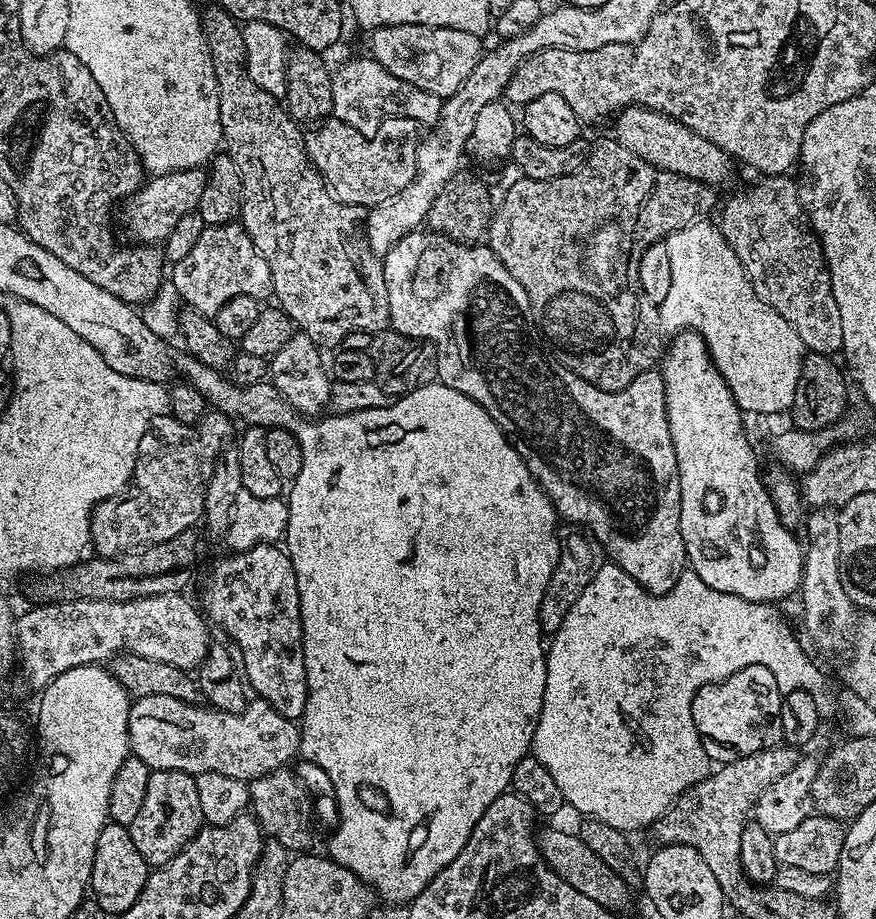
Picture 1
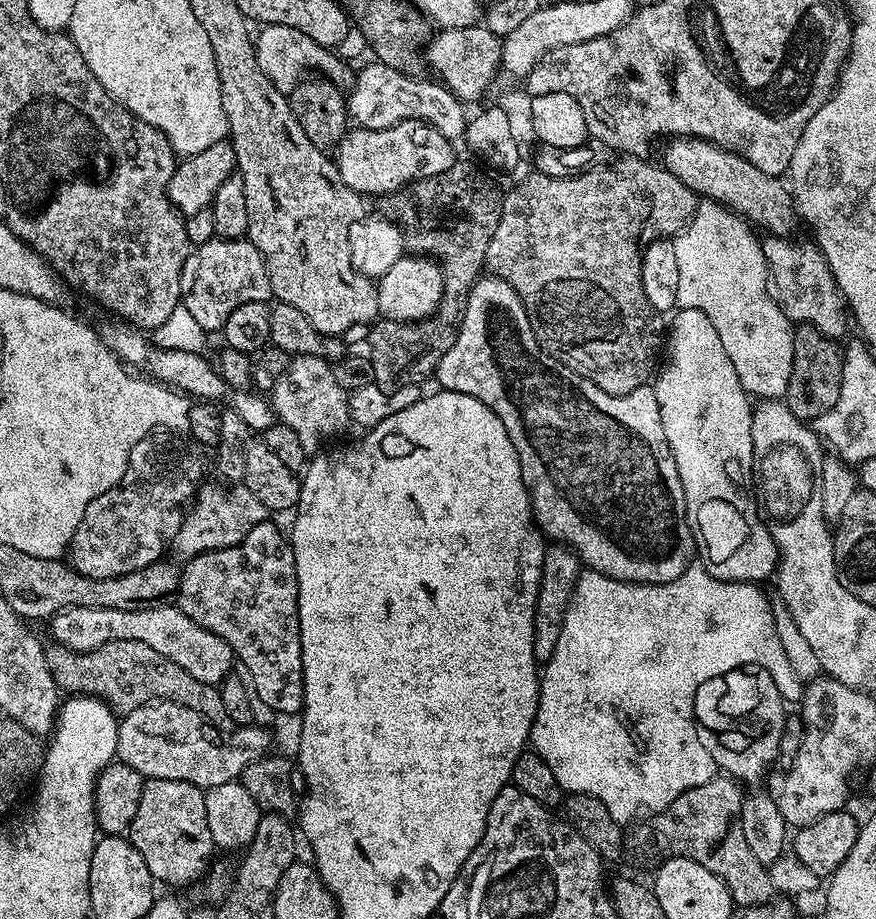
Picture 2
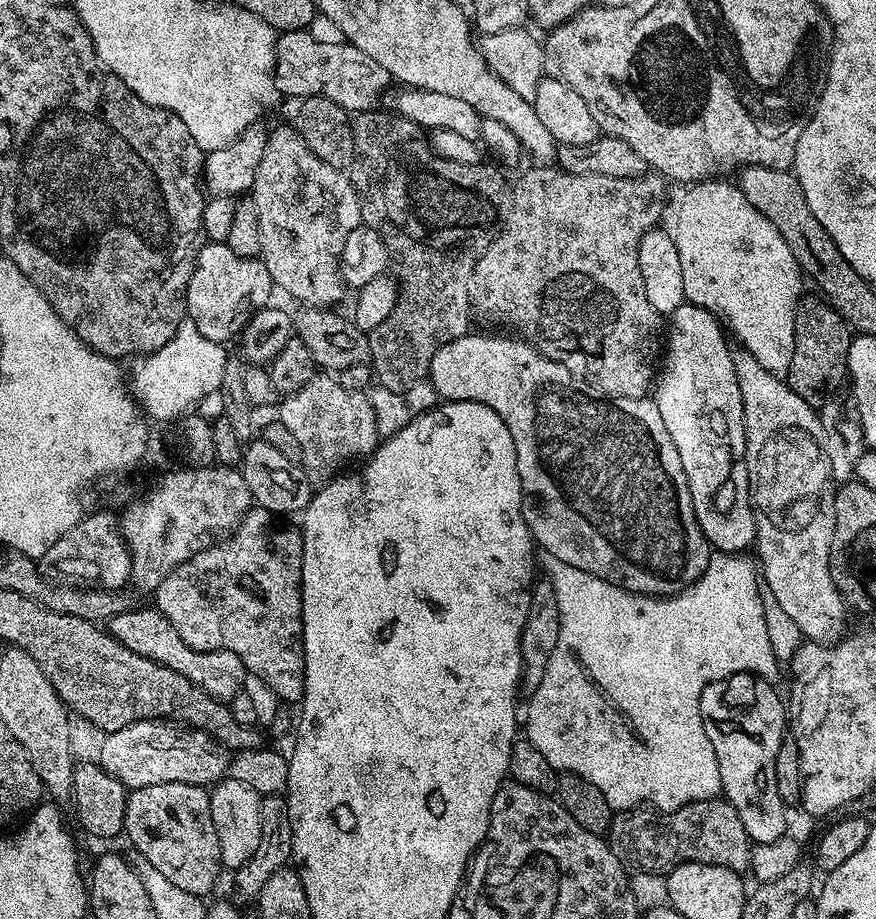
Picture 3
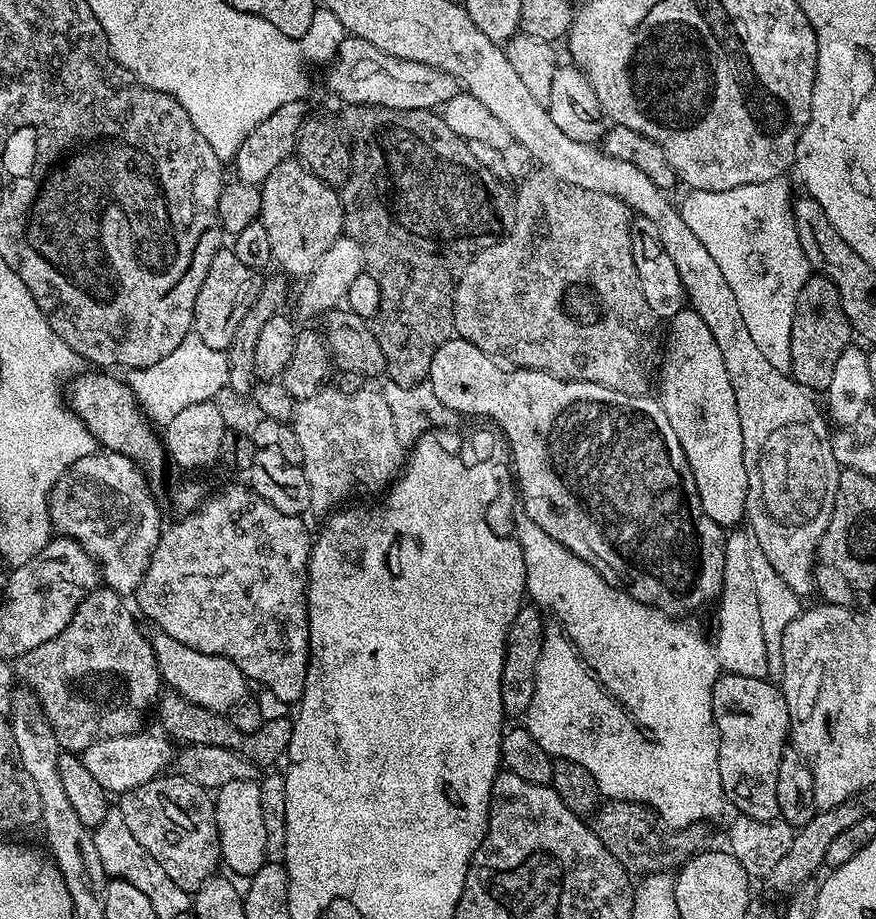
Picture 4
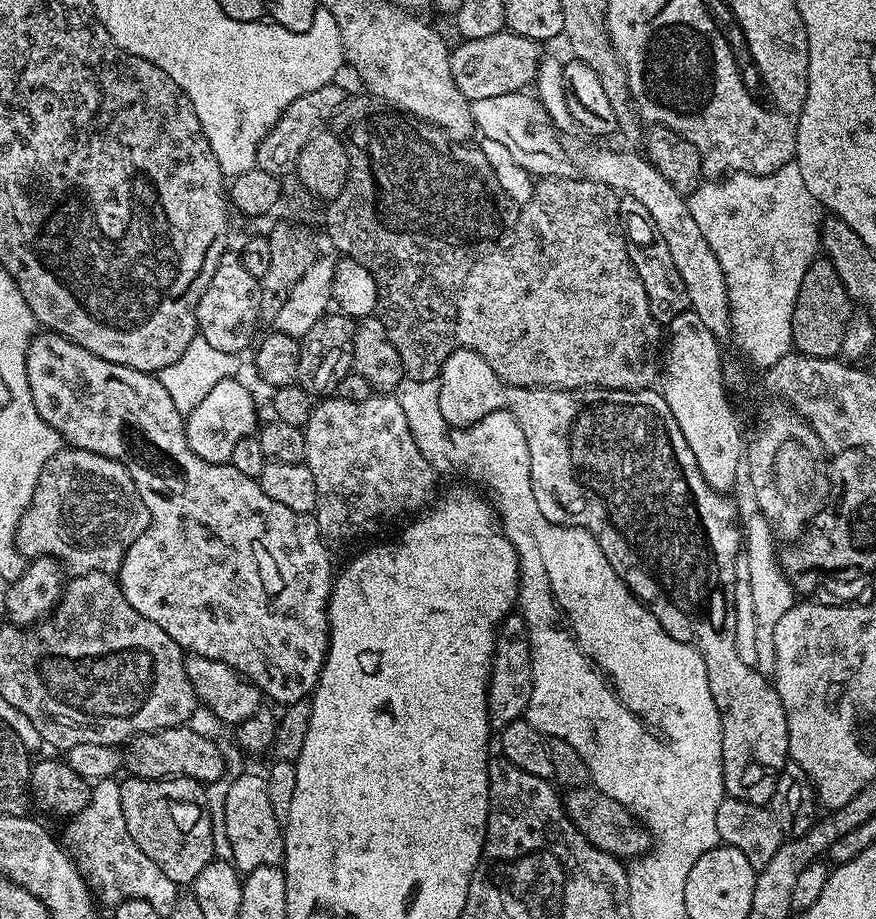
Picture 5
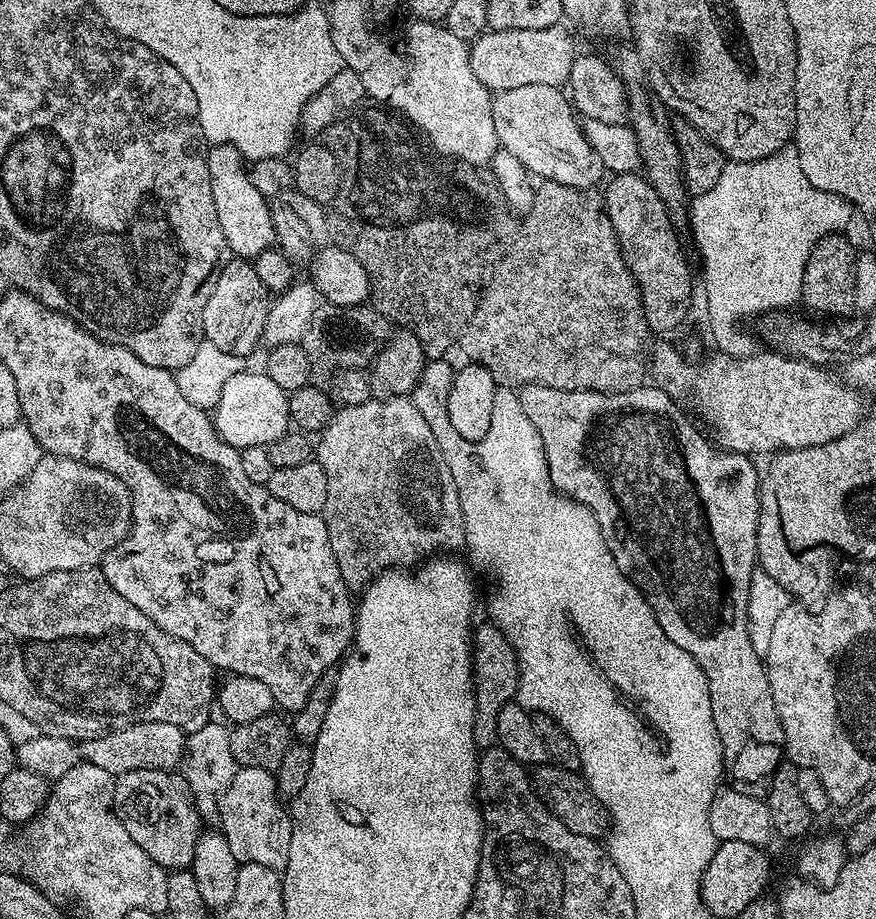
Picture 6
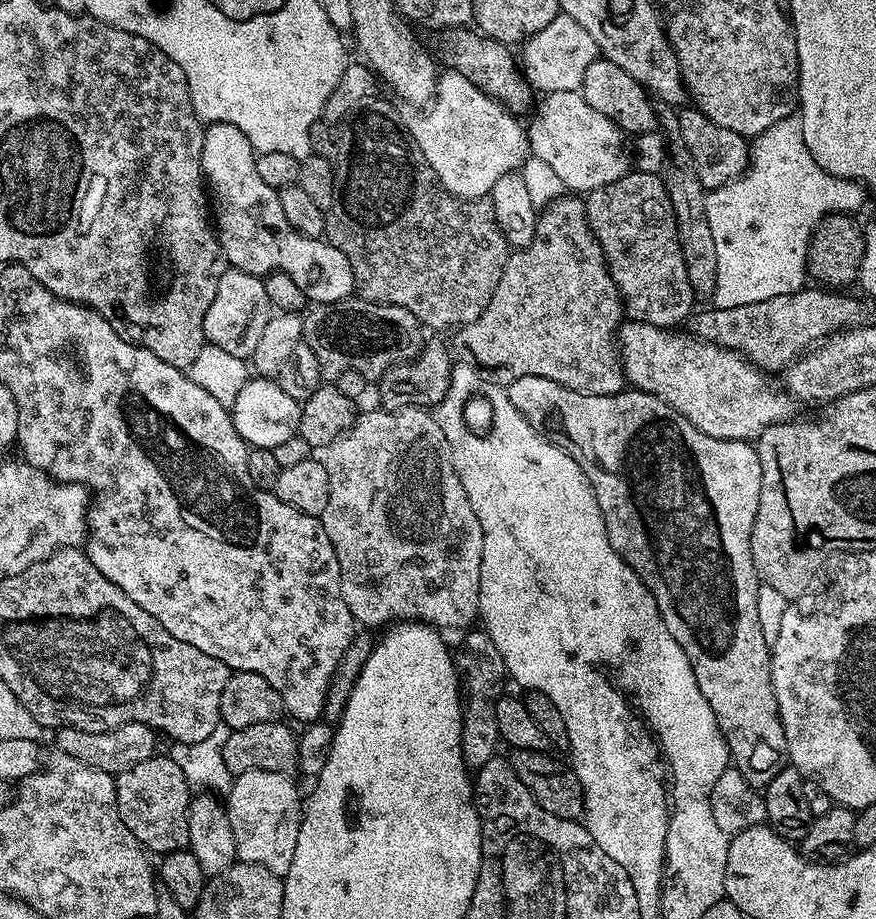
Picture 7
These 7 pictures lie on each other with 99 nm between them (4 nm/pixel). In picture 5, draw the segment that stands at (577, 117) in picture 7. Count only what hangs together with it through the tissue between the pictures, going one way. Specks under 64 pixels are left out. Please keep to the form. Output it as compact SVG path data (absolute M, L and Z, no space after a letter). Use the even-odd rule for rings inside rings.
M527 91L507 92L494 98L471 101L472 123L477 133L486 140L493 140L508 147L510 155L536 178L572 176L572 164L560 145L561 137L550 127L549 118L535 95Z

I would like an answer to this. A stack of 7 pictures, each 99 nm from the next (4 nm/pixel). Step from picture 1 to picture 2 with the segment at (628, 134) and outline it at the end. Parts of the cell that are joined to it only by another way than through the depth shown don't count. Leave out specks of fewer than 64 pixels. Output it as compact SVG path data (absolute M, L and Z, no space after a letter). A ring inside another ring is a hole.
M678 136L665 144L668 145L664 148L662 167L674 174L674 178L678 178L678 182L695 192L697 197L723 204L725 208L743 216L757 229L765 228L765 233L773 236L788 238L795 233L792 231L798 225L796 206L792 203L789 185L781 177L766 174L766 170L758 170L758 166L746 162L746 158L720 148L709 140Z

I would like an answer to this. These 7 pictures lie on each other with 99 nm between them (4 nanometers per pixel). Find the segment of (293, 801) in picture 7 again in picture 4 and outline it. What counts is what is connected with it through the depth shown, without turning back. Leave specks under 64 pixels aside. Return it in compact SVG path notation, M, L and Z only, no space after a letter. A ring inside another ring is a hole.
M256 780L226 782L226 786L215 789L216 825L220 839L220 859L223 867L250 878L269 859L266 840L266 822L262 818L262 794Z

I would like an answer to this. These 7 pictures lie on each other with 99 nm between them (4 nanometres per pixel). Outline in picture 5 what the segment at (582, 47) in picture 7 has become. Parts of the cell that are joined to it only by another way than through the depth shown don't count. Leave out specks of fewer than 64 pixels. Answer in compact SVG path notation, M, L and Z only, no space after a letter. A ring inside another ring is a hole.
M502 30L498 34L490 34L490 38L461 39L459 43L450 52L452 77L460 93L469 102L478 98L494 98L507 92L519 92L527 89L536 79L542 51L541 45L535 40Z

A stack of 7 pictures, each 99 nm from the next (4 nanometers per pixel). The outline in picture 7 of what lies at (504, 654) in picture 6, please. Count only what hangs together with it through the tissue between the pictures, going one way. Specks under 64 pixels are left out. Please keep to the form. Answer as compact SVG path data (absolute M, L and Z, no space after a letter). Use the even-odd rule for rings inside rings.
M483 630L472 631L465 631L461 635L465 636L460 640L460 649L455 649L454 659L456 671L460 677L460 694L464 706L462 754L469 769L475 770L481 768L486 762L490 762L490 758L497 755L499 748L496 747L501 747L502 744L498 730L498 718L494 715L494 710L505 691L506 673L502 654L498 654L498 646L494 646L494 642L490 642L487 632Z

